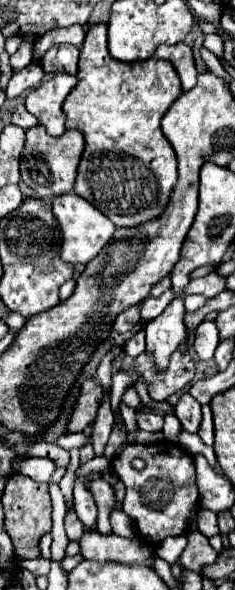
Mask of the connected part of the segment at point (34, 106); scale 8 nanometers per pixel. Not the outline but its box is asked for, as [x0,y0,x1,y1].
[24,73,78,137]

